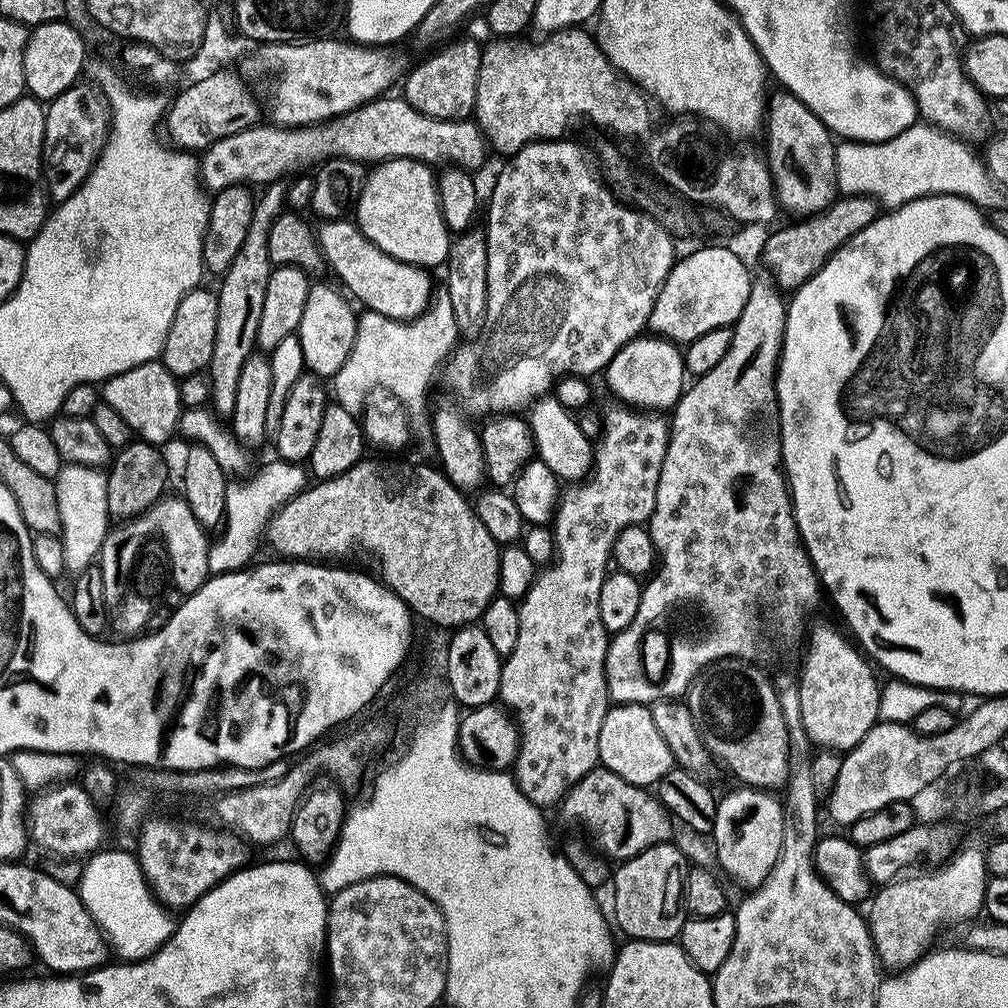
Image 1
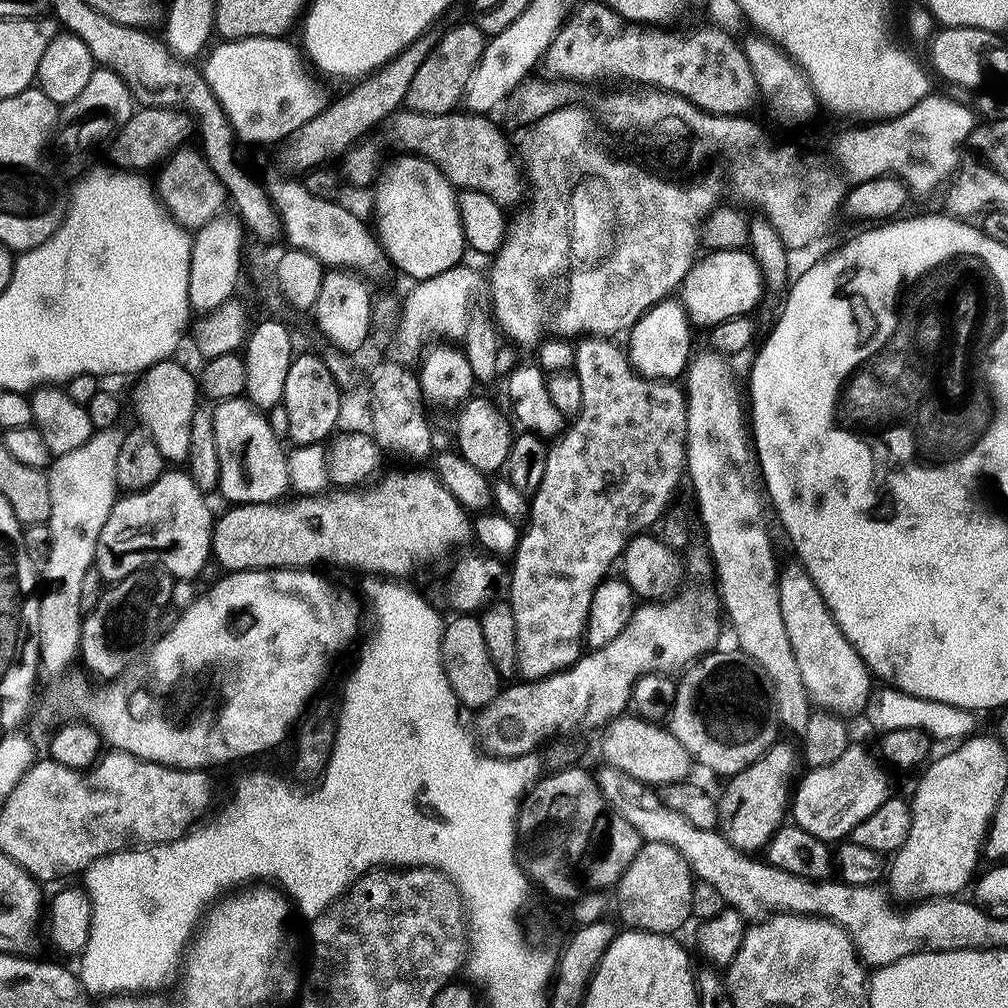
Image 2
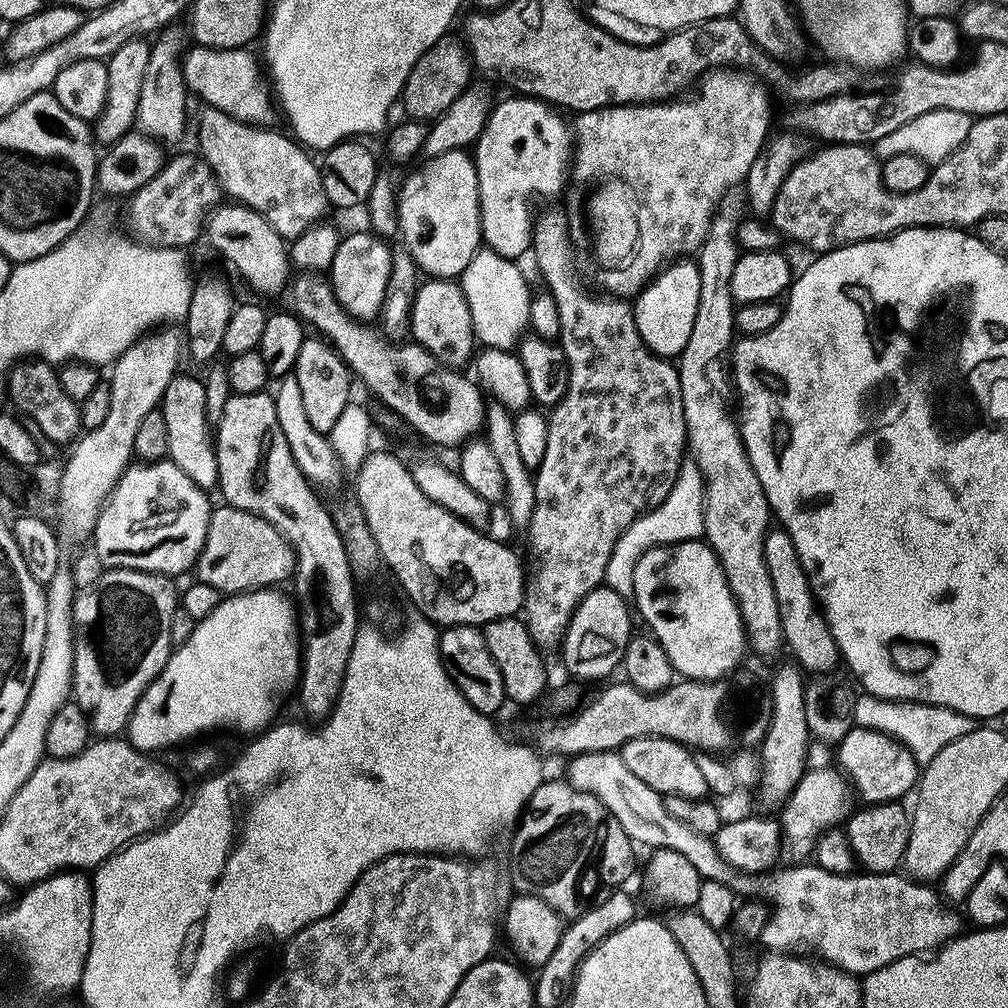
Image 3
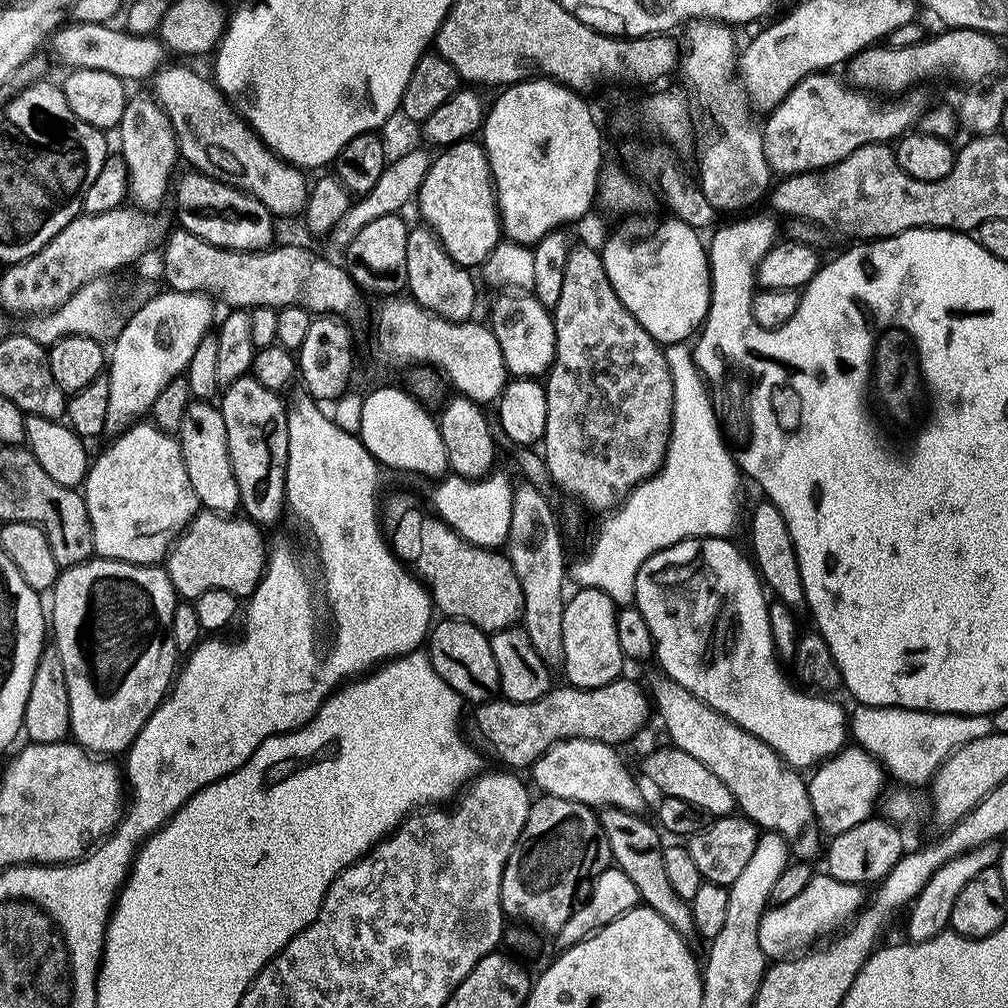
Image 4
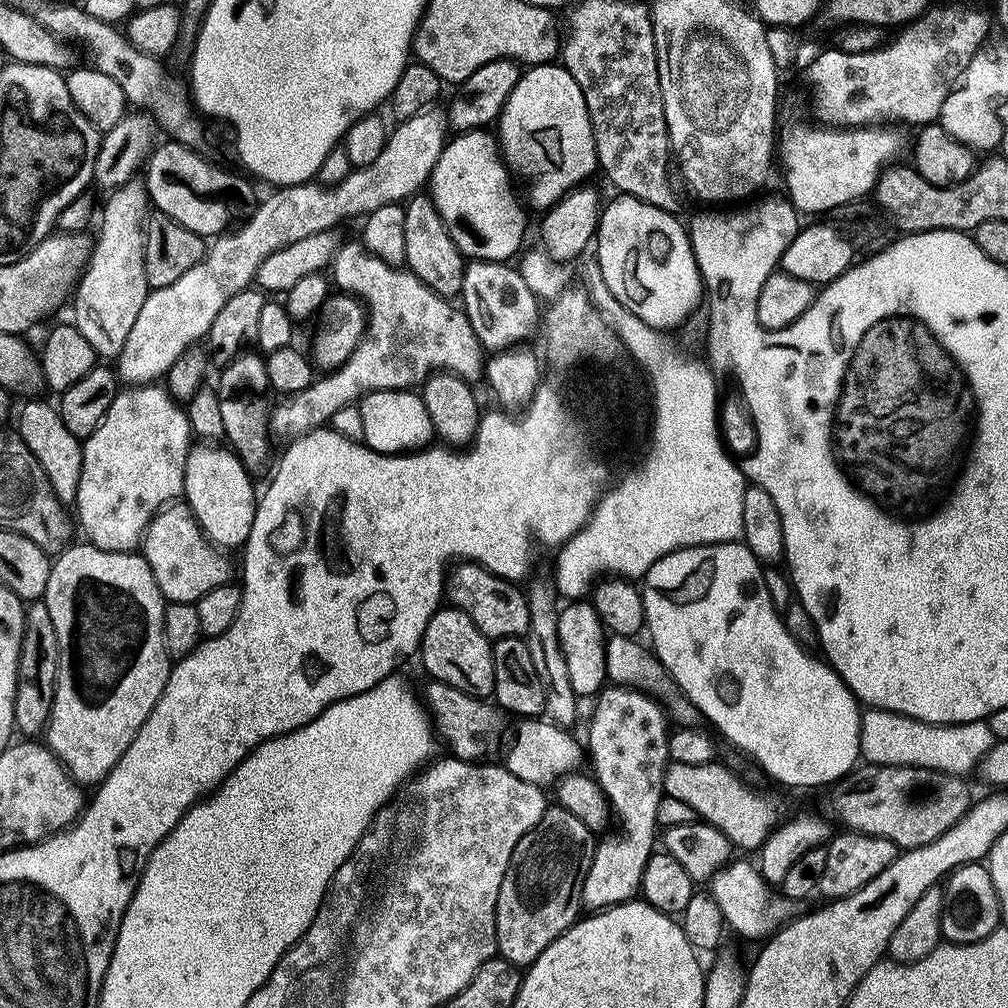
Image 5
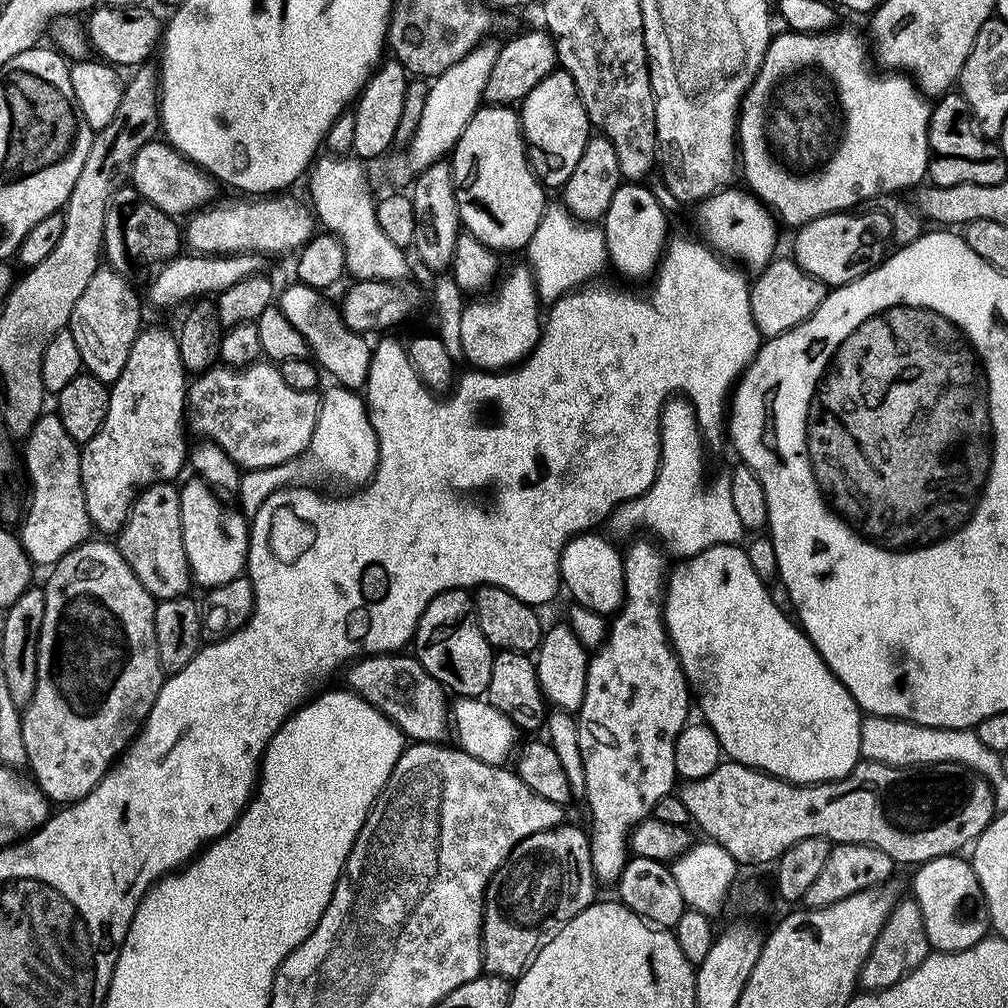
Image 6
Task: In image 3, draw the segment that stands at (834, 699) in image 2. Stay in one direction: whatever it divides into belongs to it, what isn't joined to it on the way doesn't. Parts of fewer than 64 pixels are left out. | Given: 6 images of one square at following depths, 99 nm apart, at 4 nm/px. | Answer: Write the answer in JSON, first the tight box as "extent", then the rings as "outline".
{"extent":[764,526,841,674],"outline":[[[776,526],[764,539],[766,570],[770,570],[770,582],[774,582],[774,598],[778,598],[778,614],[784,631],[784,644],[793,652],[795,663],[808,674],[828,674],[835,664],[841,663],[840,651],[832,632],[824,620],[824,613],[812,594],[812,583],[800,561],[798,550],[783,527]]]}

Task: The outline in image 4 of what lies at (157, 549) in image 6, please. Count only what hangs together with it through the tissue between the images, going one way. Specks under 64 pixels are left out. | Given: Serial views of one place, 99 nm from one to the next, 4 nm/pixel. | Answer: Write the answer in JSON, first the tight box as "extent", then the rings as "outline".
{"extent":[166,510,266,602],"outline":[[[200,510],[177,536],[172,547],[168,549],[166,557],[166,571],[177,597],[188,602],[195,602],[208,590],[226,590],[237,598],[247,598],[252,595],[252,591],[256,589],[264,573],[266,540],[264,544],[264,536],[260,533],[263,532],[261,525],[247,518],[235,520],[236,518],[232,514]]]}

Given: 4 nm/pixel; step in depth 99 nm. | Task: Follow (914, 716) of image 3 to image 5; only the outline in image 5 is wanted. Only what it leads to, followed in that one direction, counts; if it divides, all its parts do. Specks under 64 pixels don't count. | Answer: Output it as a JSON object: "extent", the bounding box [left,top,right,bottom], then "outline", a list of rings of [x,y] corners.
{"extent":[860,707,994,777],"outline":[[[869,707],[860,717],[860,755],[867,763],[887,768],[925,768],[951,776],[967,777],[979,769],[984,755],[992,749],[994,738],[984,720],[965,724],[931,724]]]}

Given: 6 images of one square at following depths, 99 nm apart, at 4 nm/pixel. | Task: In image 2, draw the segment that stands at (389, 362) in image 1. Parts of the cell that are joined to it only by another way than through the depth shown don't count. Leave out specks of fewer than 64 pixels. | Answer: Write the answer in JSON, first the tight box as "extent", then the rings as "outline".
{"extent":[398,264,486,357],"outline":[[[459,264],[432,278],[417,281],[407,298],[405,296],[398,318],[398,331],[401,332],[398,346],[406,357],[412,357],[418,348],[423,349],[432,339],[458,340],[463,337],[472,296],[478,295],[486,284],[485,279],[483,282],[481,276],[466,265]]]}

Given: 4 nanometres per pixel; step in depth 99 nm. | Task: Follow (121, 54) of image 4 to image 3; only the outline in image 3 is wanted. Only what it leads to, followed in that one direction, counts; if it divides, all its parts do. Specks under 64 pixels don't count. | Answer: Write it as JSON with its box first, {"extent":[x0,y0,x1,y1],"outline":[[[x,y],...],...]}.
{"extent":[182,46,278,126],"outline":[[[192,46],[183,53],[182,67],[184,70],[184,87],[188,89],[193,97],[201,96],[203,103],[210,108],[217,108],[226,114],[230,114],[234,119],[240,120],[243,124],[255,124],[257,126],[272,126],[278,120],[278,108],[274,103],[273,93],[270,91],[269,81],[262,71],[261,61],[247,47],[231,48],[222,50],[221,48],[201,48]]]}

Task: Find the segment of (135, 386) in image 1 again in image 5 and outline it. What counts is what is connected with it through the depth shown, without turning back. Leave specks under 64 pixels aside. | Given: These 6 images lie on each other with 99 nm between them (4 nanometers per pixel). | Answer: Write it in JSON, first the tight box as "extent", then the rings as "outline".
{"extent":[183,442,258,550],"outline":[[[196,442],[189,448],[183,499],[209,544],[215,544],[221,550],[243,549],[246,538],[250,538],[250,526],[254,526],[258,499],[258,488],[252,485],[251,479],[253,477],[231,447]]]}

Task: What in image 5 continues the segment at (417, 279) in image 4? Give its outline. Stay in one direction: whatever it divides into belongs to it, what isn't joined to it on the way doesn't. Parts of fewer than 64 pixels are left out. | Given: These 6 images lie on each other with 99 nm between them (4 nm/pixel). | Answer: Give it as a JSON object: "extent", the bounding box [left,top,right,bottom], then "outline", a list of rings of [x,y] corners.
{"extent":[404,194,466,298],"outline":[[[417,194],[404,204],[406,218],[406,254],[404,264],[409,272],[413,272],[434,294],[445,298],[460,296],[464,281],[464,265],[466,258],[454,246],[454,238],[446,230],[442,214],[434,206],[431,195]]]}

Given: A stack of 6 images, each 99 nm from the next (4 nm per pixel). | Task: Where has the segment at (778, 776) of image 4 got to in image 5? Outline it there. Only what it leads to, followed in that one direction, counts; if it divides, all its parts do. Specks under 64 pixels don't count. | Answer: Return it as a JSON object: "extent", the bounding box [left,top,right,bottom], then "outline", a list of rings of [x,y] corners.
{"extent":[604,635,701,728],"outline":[[[609,635],[604,642],[606,654],[606,677],[613,685],[622,688],[634,688],[638,692],[647,692],[649,696],[660,701],[665,713],[673,725],[680,728],[695,728],[701,723],[700,711],[684,697],[674,678],[662,666],[647,643],[639,644],[639,639],[631,636]]]}

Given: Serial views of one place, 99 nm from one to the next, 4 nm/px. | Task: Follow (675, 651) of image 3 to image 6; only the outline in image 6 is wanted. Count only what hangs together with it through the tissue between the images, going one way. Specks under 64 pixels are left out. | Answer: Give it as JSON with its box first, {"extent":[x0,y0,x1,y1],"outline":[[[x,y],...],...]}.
{"extent":[664,544,862,784],"outline":[[[715,544],[702,550],[697,556],[689,556],[680,565],[673,567],[666,577],[664,589],[664,625],[668,631],[668,641],[680,659],[680,665],[688,679],[688,687],[694,693],[694,700],[700,703],[703,723],[717,735],[723,755],[729,761],[744,764],[748,768],[757,768],[780,780],[791,780],[794,784],[820,784],[824,780],[841,780],[861,763],[860,722],[862,709],[854,697],[848,693],[846,686],[828,669],[824,659],[812,641],[804,635],[803,628],[789,613],[778,610],[771,602],[769,585],[750,566],[750,558],[743,547],[735,544]]]}

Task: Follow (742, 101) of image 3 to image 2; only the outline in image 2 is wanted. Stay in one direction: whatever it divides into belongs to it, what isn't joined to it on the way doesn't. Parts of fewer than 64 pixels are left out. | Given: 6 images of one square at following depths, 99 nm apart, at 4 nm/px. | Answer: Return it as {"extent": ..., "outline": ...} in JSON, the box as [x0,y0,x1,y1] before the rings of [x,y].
{"extent":[490,107,722,348],"outline":[[[572,107],[559,108],[535,121],[533,128],[536,129],[533,130],[532,141],[528,144],[528,168],[526,164],[526,180],[527,183],[528,180],[532,183],[532,201],[529,202],[525,212],[518,213],[513,220],[511,217],[502,246],[494,253],[494,259],[491,261],[493,264],[490,288],[492,284],[492,306],[496,310],[495,323],[504,336],[508,335],[514,343],[521,344],[524,348],[530,346],[532,348],[547,337],[580,338],[587,334],[612,338],[617,335],[615,332],[627,333],[638,322],[638,318],[642,318],[642,314],[649,312],[660,301],[669,299],[679,289],[680,283],[684,281],[686,274],[698,259],[696,248],[701,247],[701,224],[722,200],[720,188],[712,180],[676,185],[674,181],[667,180],[664,176],[655,176],[654,173],[647,172],[642,165],[635,164],[632,160],[623,160],[622,157],[607,152],[596,137],[597,121],[594,116],[592,121],[592,116],[586,109]]]}

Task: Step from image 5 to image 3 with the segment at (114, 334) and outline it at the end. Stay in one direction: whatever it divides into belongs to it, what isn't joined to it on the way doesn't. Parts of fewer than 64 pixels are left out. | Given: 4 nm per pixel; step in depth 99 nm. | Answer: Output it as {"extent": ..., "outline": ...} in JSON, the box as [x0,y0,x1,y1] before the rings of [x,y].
{"extent":[135,26,190,145],"outline":[[[169,26],[155,37],[154,43],[151,45],[152,53],[150,54],[150,62],[146,66],[146,74],[142,78],[142,94],[138,98],[138,110],[136,111],[135,127],[143,132],[146,136],[151,136],[153,140],[161,145],[176,144],[184,136],[184,118],[188,114],[188,100],[190,101],[190,93],[184,87],[184,70],[182,67],[182,53],[185,51],[184,44],[185,33],[179,32],[179,27]]]}

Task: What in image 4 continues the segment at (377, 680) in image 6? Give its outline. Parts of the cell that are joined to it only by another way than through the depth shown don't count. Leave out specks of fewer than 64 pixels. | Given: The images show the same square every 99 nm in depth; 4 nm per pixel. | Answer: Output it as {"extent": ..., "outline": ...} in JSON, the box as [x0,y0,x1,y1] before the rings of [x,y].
{"extent":[475,678,650,770],"outline":[[[617,678],[611,680],[606,686],[597,688],[573,688],[571,686],[553,687],[542,698],[534,702],[510,702],[503,698],[487,700],[485,704],[475,705],[476,728],[484,739],[484,744],[501,760],[503,767],[508,770],[520,770],[516,768],[531,769],[534,761],[550,746],[554,746],[560,740],[573,740],[574,737],[597,740],[603,744],[620,746],[623,740],[628,740],[650,716],[650,696],[644,692],[632,680]]]}

